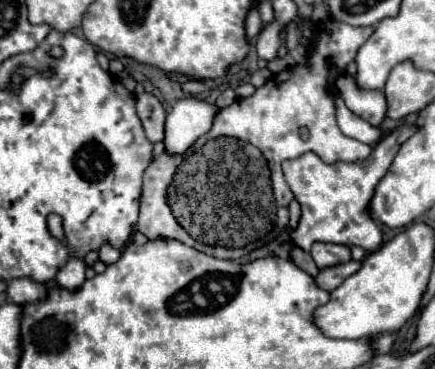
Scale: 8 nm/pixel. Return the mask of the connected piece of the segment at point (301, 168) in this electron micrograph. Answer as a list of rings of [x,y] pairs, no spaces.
[[[413,123],[391,131],[373,147],[373,153],[367,159],[355,163],[339,161],[327,165],[315,153],[305,153],[299,159],[285,161],[283,163],[285,179],[303,209],[297,229],[289,233],[291,245],[303,249],[305,253],[309,253],[311,245],[317,241],[341,243],[347,247],[359,245],[365,251],[375,251],[381,245],[381,231],[369,213],[369,203],[373,199],[377,183],[385,177],[387,169],[391,167],[401,143],[405,143],[413,133],[415,133]]]

